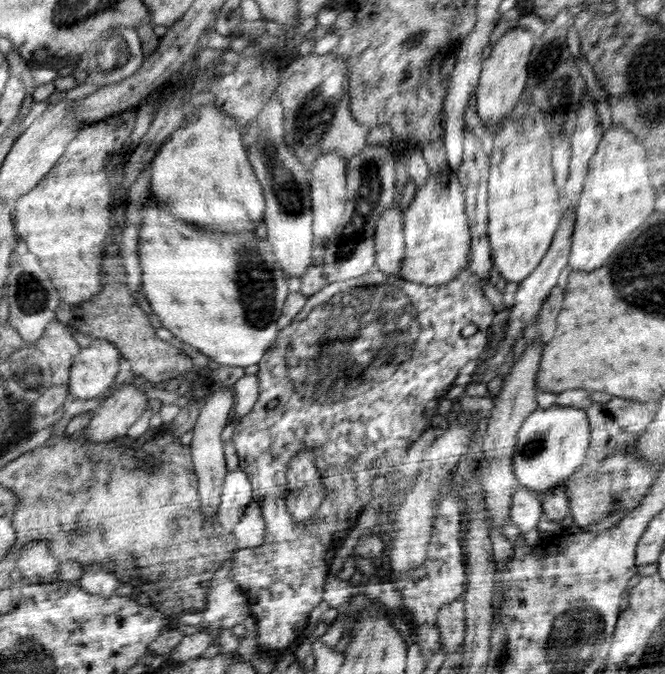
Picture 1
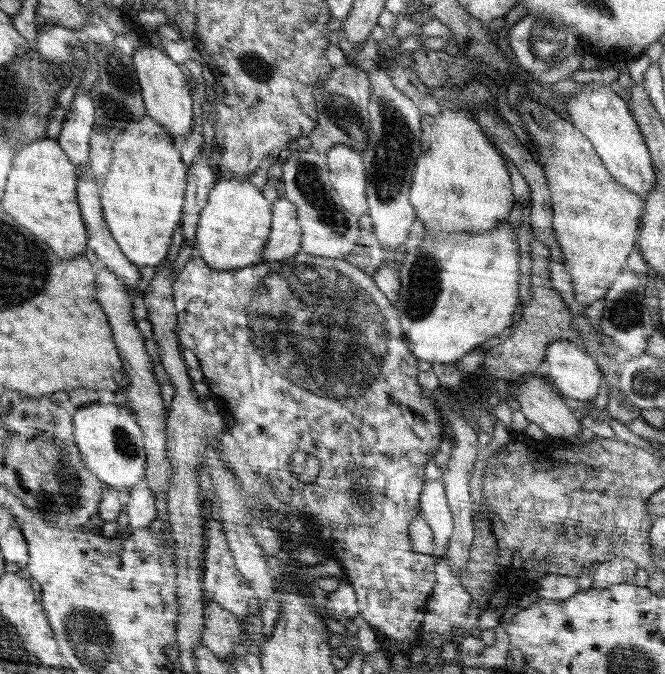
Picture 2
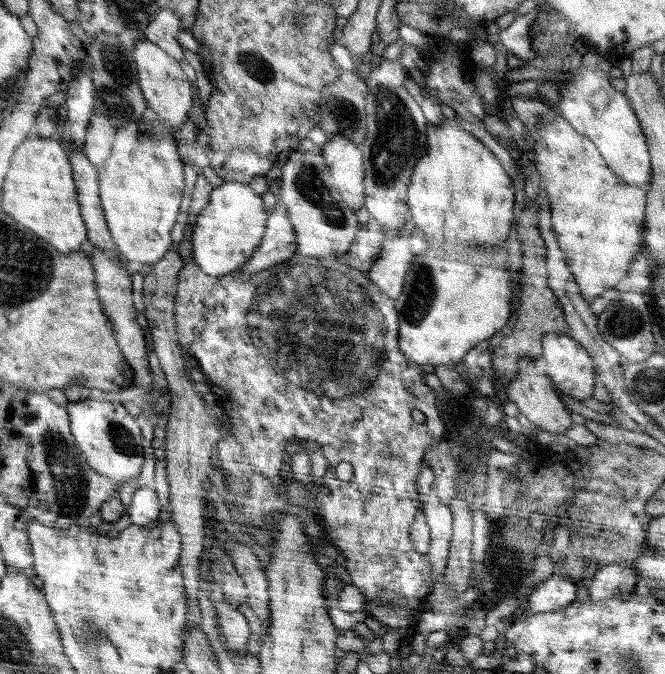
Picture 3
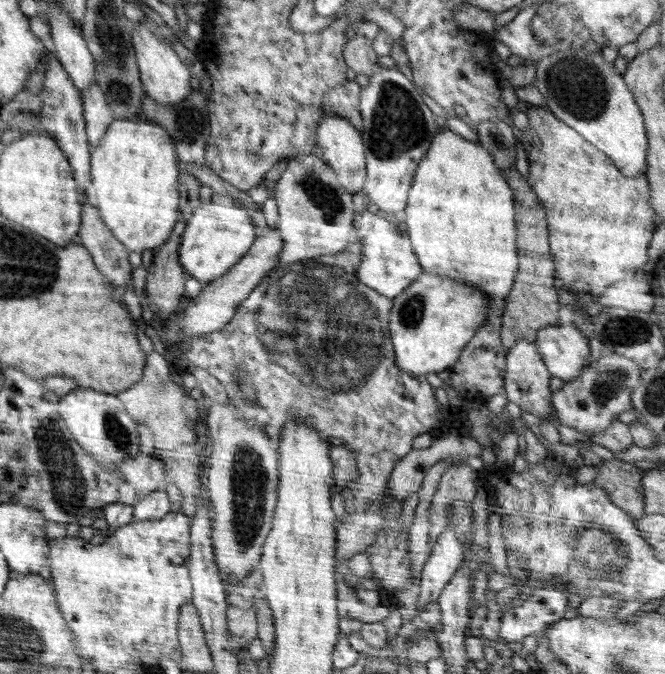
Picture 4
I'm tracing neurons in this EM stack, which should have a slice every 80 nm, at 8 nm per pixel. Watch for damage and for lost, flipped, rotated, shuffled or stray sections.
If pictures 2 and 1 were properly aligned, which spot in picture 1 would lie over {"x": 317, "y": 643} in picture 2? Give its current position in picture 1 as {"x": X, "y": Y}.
{"x": 355, "y": 630}

